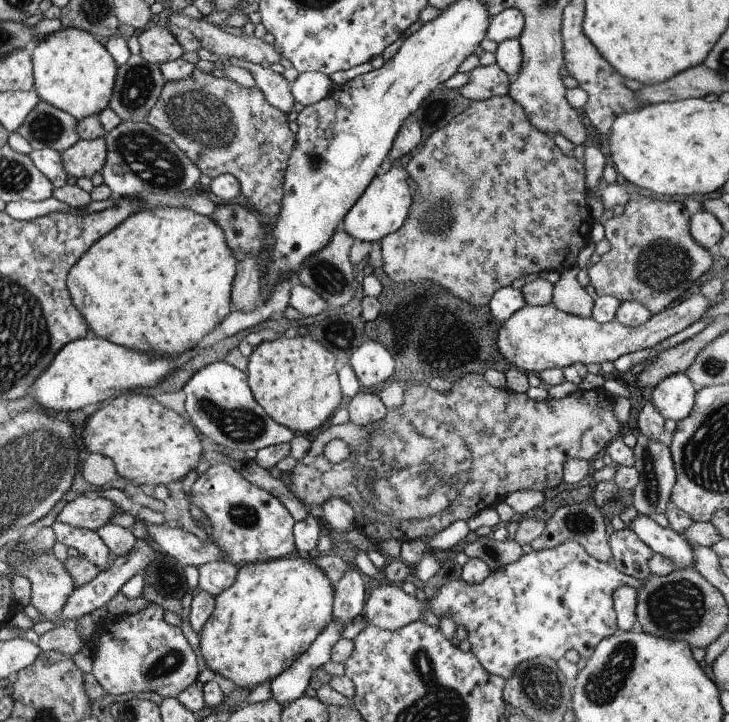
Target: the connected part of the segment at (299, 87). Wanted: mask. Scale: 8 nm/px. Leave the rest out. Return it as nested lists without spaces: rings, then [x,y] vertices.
[[[316,71],[299,73],[289,85],[294,100],[304,106],[316,104],[326,98],[334,87],[329,76]]]

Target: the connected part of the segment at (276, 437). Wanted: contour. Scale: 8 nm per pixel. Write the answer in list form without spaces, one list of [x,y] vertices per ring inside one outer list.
[[[225,360],[202,367],[182,389],[186,393],[185,409],[194,426],[217,445],[245,453],[289,443],[295,435],[290,427],[277,423],[257,402],[249,386],[249,375]]]

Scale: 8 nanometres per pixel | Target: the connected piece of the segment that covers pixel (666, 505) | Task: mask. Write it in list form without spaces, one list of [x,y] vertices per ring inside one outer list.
[[[639,432],[637,444],[633,448],[635,456],[635,469],[639,474],[639,483],[632,490],[631,504],[642,515],[667,514],[673,507],[671,494],[677,481],[671,450],[660,441],[650,440],[649,437]]]

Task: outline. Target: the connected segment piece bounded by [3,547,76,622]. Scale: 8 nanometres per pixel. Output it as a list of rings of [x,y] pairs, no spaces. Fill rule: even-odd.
[[[12,547],[9,551],[5,551],[3,559],[9,564],[14,574],[27,578],[30,581],[31,604],[38,609],[42,618],[58,622],[62,607],[76,590],[74,578],[72,578],[65,563],[60,561],[53,551],[35,553],[20,547]]]

